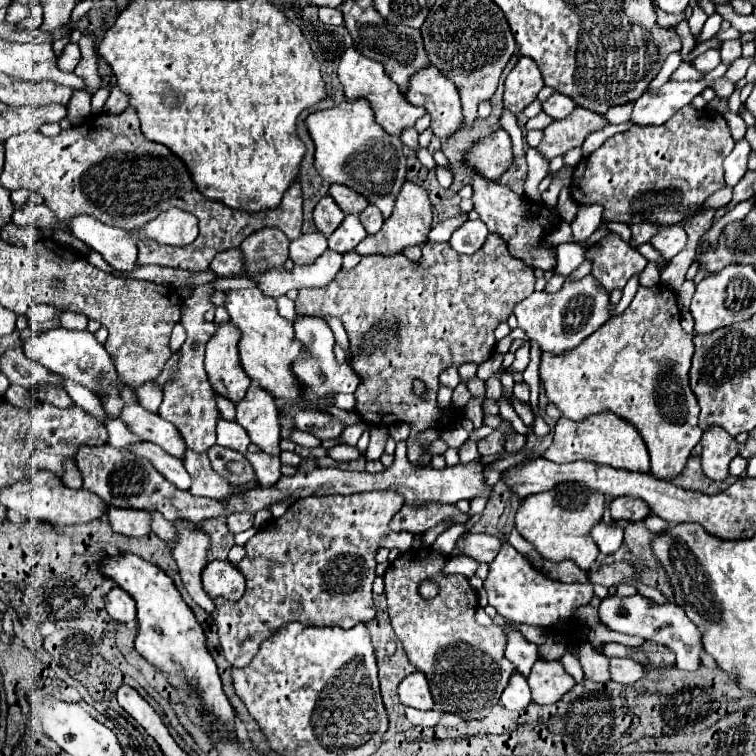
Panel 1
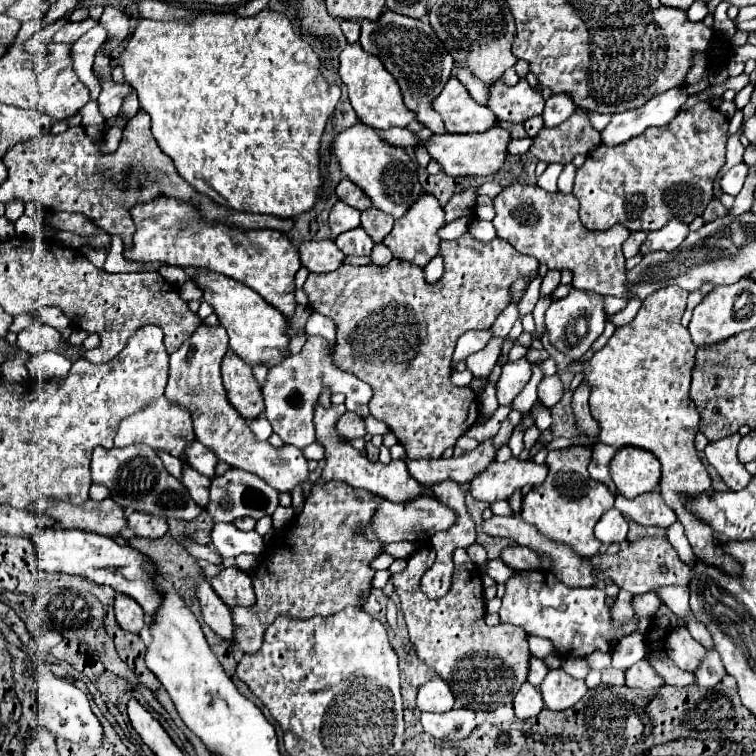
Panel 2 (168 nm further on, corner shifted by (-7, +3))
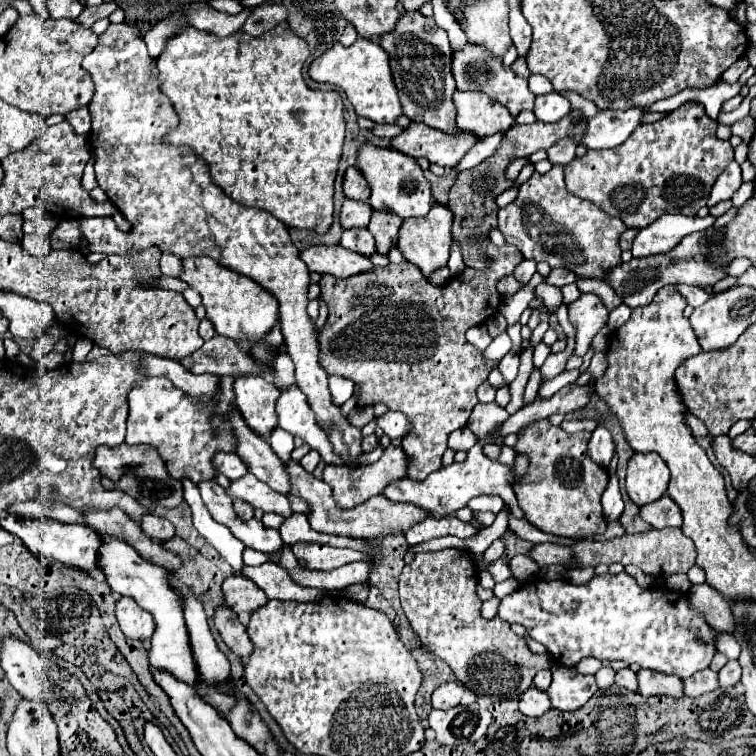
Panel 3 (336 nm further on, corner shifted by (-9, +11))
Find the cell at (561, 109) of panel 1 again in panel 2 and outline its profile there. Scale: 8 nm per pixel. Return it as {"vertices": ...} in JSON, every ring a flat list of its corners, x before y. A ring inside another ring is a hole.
{"vertices":[[567,93,551,95,545,101,545,111,543,111,545,127,557,127,557,125,561,125,575,111,577,111,577,105,571,101,571,95,567,95]]}

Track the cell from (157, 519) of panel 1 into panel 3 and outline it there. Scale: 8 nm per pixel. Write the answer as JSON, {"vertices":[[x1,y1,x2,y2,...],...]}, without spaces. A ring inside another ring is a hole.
{"vertices":[[267,561,259,567,245,567,243,575,255,581,269,599,297,599,297,601,313,601,325,595,337,595,337,591,319,591,313,587,303,587,291,579,291,575,277,563]]}

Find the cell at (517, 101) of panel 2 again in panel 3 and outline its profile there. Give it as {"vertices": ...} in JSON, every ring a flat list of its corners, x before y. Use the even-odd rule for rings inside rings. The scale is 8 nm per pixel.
{"vertices":[[467,43,463,49,453,51,451,71,453,71,453,77,455,77,459,91,483,91,491,99,505,105,513,117,517,117,523,109,533,109,535,95,529,91,527,79,519,77,511,67,505,67,501,57,491,55,483,45]]}

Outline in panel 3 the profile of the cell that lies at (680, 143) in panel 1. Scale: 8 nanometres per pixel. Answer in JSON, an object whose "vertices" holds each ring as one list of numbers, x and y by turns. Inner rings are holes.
{"vertices":[[685,103,667,117,663,117,661,121,639,125,623,145,615,149,587,151,585,157,573,159,565,167,567,189,577,197,595,203,605,213,619,217,625,223,625,227,633,227,633,229,643,229,665,213,697,215,697,211,707,205,707,197,715,179,733,161,731,143,719,141,715,137,715,129,717,123,705,115,703,105]]}

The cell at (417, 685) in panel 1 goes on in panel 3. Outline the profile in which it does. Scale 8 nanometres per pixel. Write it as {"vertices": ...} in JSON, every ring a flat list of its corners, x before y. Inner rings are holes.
{"vertices":[[461,683,441,685,439,689,435,689,431,703,433,703,435,709,451,709,451,707,457,707,459,701,461,701,463,691,465,691,465,687]]}

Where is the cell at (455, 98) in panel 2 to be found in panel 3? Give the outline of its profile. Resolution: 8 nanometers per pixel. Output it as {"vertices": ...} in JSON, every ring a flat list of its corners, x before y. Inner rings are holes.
{"vertices":[[459,93,453,97,457,105,457,125,461,131,475,137,505,133,513,127,515,119,509,109,489,99,485,93]]}

